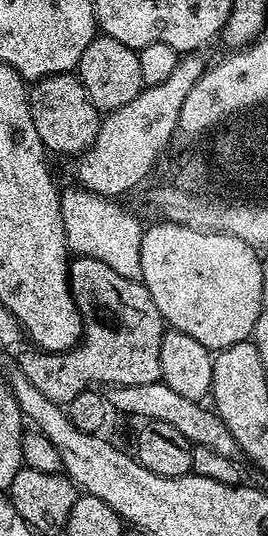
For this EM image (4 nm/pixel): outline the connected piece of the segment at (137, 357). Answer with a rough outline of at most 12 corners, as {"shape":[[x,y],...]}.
{"shape":[[136,289],[136,333],[116,357],[88,349],[32,351],[22,375],[67,406],[92,381],[160,380],[166,332],[150,291]]}

